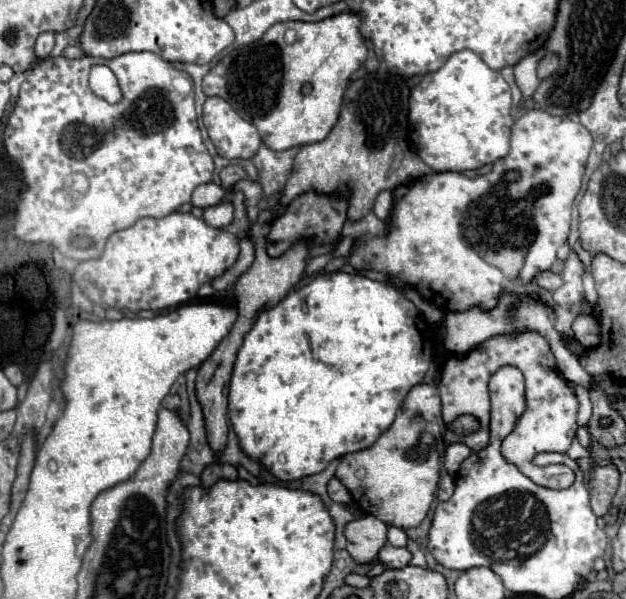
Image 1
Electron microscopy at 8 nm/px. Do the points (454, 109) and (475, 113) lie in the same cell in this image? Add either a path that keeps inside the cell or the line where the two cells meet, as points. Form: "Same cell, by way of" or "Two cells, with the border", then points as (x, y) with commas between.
Same cell, by way of (468, 100)

